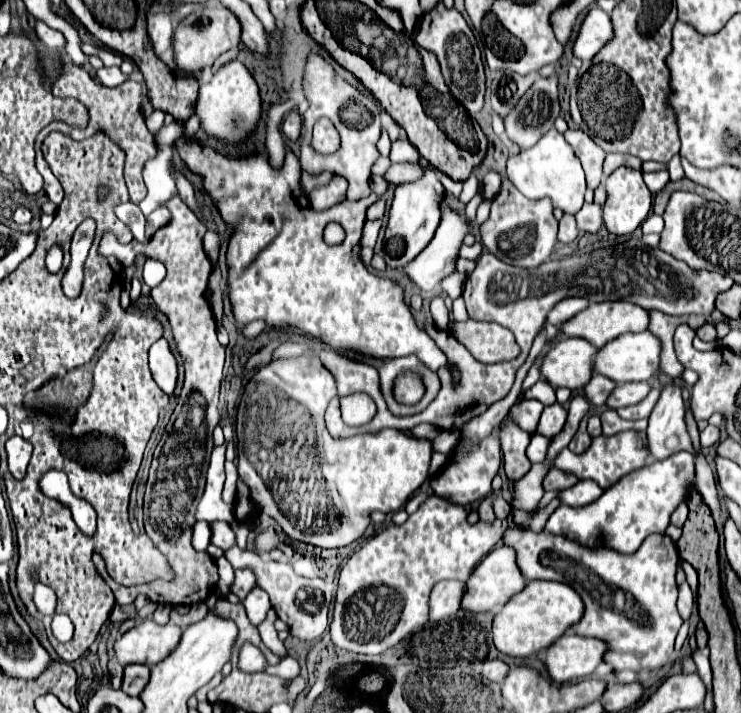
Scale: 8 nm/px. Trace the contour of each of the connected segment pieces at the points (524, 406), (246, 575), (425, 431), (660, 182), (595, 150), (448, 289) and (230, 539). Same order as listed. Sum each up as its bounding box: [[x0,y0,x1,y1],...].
[[511,399,543,433],[231,569,255,601],[411,424,439,441],[643,171,669,193],[565,129,605,189],[441,271,467,299],[211,521,235,551]]

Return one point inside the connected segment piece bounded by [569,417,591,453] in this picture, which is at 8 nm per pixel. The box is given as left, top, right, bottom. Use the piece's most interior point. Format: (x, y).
(581, 441)

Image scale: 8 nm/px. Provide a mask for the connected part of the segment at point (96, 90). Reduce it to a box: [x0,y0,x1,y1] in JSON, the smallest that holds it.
[51,61,157,204]

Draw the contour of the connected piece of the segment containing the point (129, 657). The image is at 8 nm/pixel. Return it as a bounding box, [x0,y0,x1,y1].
[115,621,183,665]

